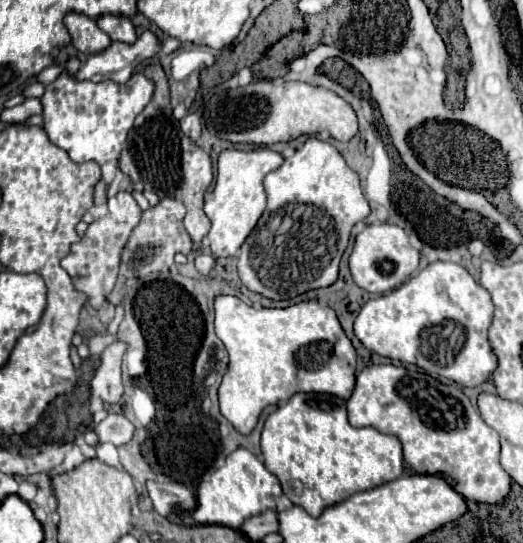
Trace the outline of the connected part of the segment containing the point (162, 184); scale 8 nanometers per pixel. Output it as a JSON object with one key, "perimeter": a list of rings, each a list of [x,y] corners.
{"perimeter":[[[150,64],[144,74],[156,82],[156,94],[152,102],[142,110],[136,118],[134,128],[128,134],[128,140],[120,154],[120,170],[128,174],[134,182],[142,182],[144,190],[156,192],[160,198],[176,198],[186,204],[186,232],[192,242],[200,244],[208,230],[210,220],[204,214],[204,194],[212,182],[212,162],[208,152],[198,148],[188,136],[182,134],[178,120],[172,116],[170,96],[168,96],[168,80],[160,64]]]}

